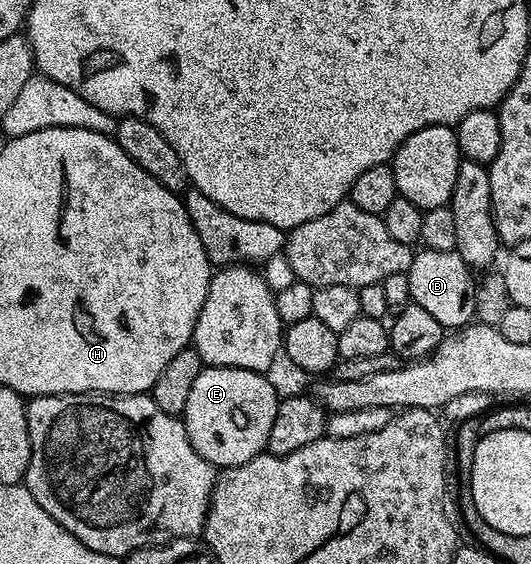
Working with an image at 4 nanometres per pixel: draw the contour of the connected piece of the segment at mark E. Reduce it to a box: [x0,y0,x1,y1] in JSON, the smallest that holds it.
[180,366,280,468]

